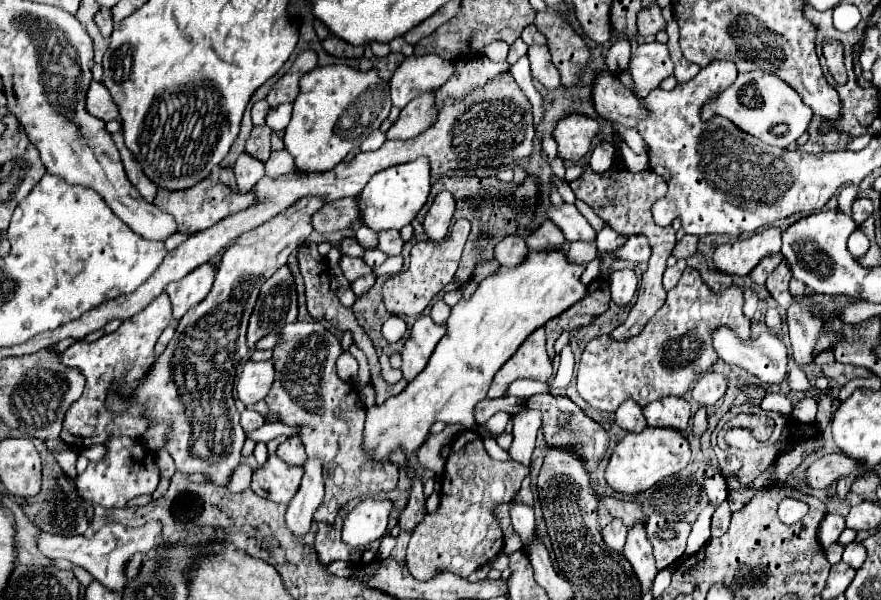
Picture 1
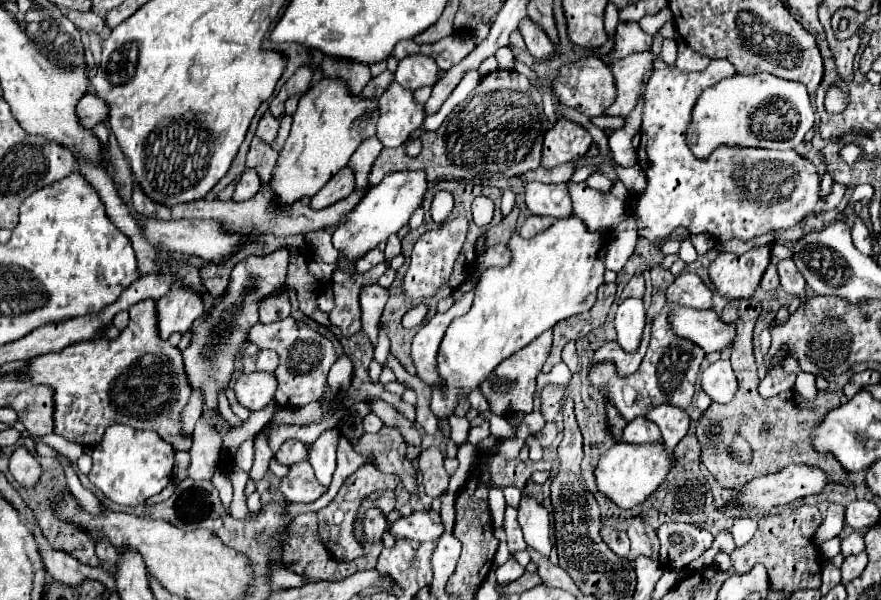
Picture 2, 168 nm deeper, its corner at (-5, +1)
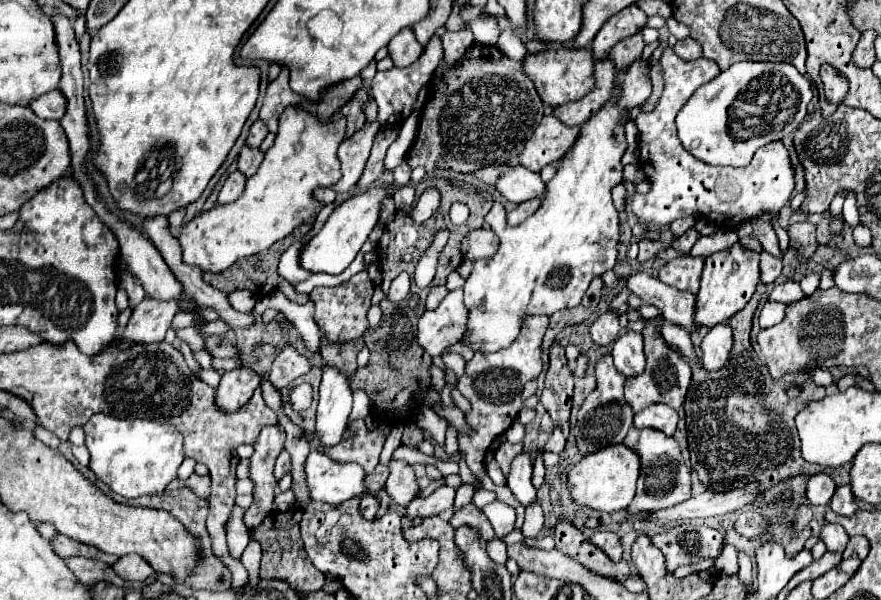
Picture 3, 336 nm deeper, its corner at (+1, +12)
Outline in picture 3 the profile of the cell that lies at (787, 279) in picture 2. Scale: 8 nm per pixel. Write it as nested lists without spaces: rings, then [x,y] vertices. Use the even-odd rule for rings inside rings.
[[[748,221],[748,223],[742,223],[740,227],[736,227],[736,231],[738,231],[738,237],[746,237],[746,235],[756,237],[762,243],[764,251],[768,251],[770,255],[782,259],[782,251],[778,247],[778,237],[776,237],[774,229],[768,223],[752,223],[752,221]]]

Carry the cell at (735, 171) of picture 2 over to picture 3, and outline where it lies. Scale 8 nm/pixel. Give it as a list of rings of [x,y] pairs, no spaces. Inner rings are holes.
[[[670,47],[664,49],[660,57],[664,91],[658,105],[636,117],[636,127],[640,131],[638,159],[650,183],[646,195],[634,193],[630,197],[630,211],[636,219],[648,227],[668,227],[672,221],[696,215],[710,219],[716,227],[736,229],[740,223],[758,217],[764,211],[780,211],[794,191],[796,169],[790,161],[790,153],[782,141],[768,143],[754,153],[754,159],[746,167],[716,167],[706,165],[700,159],[692,157],[680,143],[676,135],[674,117],[680,107],[690,99],[690,95],[710,79],[720,73],[716,61],[700,57],[696,61],[680,59]]]

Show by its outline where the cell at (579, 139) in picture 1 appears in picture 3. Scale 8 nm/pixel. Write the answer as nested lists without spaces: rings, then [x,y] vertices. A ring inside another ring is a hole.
[[[546,115],[536,127],[534,135],[528,139],[524,151],[518,155],[518,161],[530,171],[540,171],[542,167],[562,159],[566,151],[576,143],[578,135],[580,125],[570,127],[554,115]]]

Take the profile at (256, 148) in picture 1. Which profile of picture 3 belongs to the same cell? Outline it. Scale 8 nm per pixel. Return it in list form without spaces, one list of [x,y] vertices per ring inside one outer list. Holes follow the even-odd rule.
[[[244,145],[240,151],[240,157],[238,157],[238,169],[244,171],[246,177],[252,177],[258,171],[262,159],[264,159],[264,153],[260,149]]]

